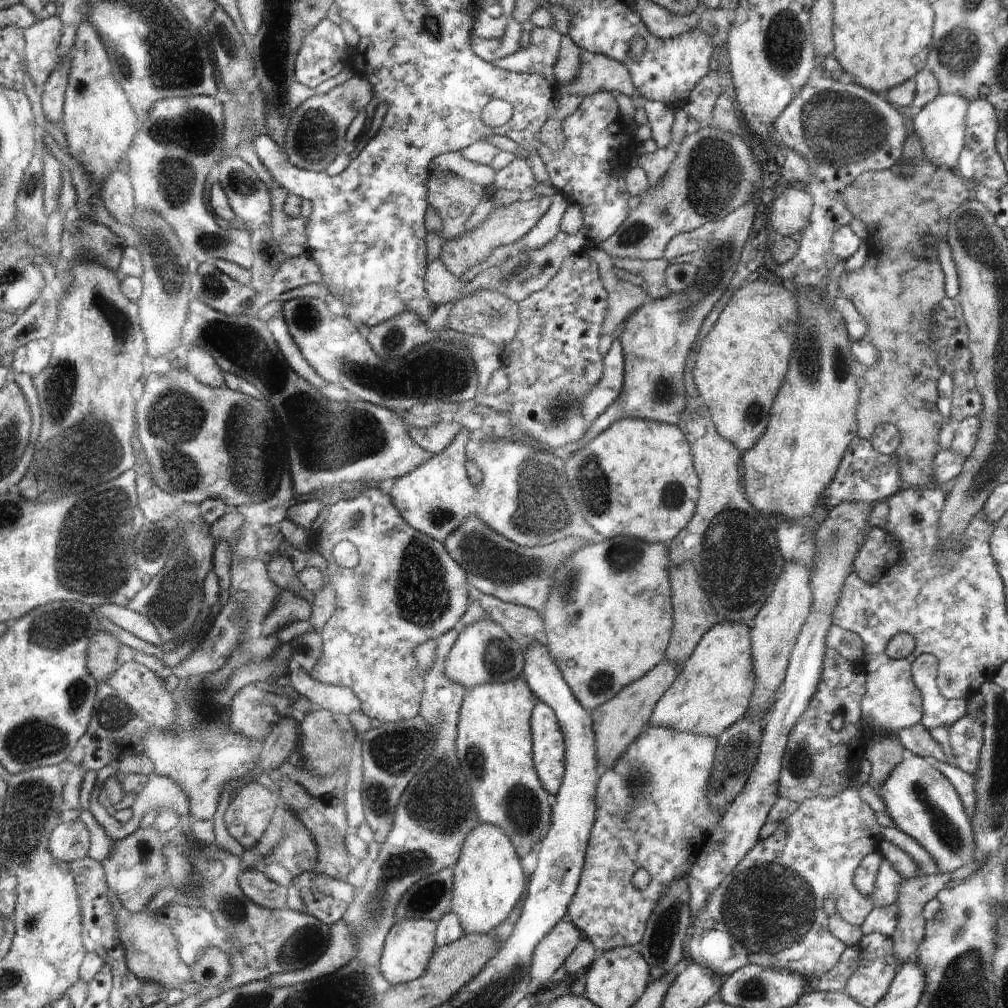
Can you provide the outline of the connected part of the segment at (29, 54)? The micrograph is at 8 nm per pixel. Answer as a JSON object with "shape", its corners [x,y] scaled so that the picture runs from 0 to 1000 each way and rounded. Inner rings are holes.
{"shape":[[[44,14],[31,27],[24,30],[24,65],[39,89],[59,63],[58,45],[61,28],[62,23],[58,14]]]}

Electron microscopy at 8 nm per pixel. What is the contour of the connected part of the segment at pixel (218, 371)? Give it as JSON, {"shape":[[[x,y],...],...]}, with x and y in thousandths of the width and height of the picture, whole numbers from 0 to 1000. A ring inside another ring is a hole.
{"shape":[[[195,343],[188,345],[184,365],[187,369],[192,369],[192,375],[200,377],[202,381],[208,381],[212,385],[223,383],[221,367],[201,345]]]}

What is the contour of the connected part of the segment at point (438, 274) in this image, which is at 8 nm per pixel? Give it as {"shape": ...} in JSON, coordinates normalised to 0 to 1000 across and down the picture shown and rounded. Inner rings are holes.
{"shape":[[[436,256],[427,259],[423,269],[423,286],[436,303],[450,301],[457,296],[461,281],[441,265]]]}

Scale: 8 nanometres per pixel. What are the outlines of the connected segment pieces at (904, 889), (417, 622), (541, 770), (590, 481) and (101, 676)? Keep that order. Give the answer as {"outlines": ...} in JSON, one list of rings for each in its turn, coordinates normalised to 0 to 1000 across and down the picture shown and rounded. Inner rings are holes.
{"outlines":[[[[975,855],[960,856],[956,859],[946,863],[946,865],[938,865],[931,867],[923,867],[920,869],[909,870],[904,872],[896,872],[892,879],[892,890],[889,897],[892,899],[891,919],[885,929],[886,947],[892,954],[893,958],[899,955],[907,955],[911,950],[910,940],[915,935],[918,926],[918,911],[915,909],[915,902],[917,898],[926,892],[931,885],[937,881],[940,881],[944,876],[952,875],[960,871],[967,863],[973,862]]],[[[375,482],[359,486],[349,496],[337,496],[337,498],[333,498],[326,505],[323,516],[321,516],[319,521],[315,522],[313,528],[317,528],[315,530],[315,534],[317,534],[317,546],[315,547],[324,556],[326,574],[334,591],[334,601],[327,615],[323,617],[319,624],[320,646],[317,653],[313,656],[313,662],[307,667],[307,670],[318,678],[348,683],[358,696],[359,706],[363,710],[366,710],[367,713],[371,712],[371,714],[377,714],[380,717],[392,717],[411,713],[417,708],[417,694],[420,693],[419,685],[422,685],[422,677],[419,677],[419,673],[422,673],[421,665],[417,665],[415,659],[413,659],[412,643],[424,635],[433,635],[437,630],[448,625],[452,621],[452,617],[460,611],[460,607],[463,606],[462,601],[464,601],[464,585],[462,585],[464,583],[464,575],[462,575],[464,568],[446,552],[444,545],[440,544],[440,540],[438,537],[434,537],[433,535],[429,536],[430,533],[426,533],[422,529],[415,528],[415,526],[409,524],[410,521],[405,520],[402,513],[398,511],[396,506],[393,506],[393,500],[391,500],[390,494],[385,492],[385,490],[381,490],[381,488],[377,488]],[[337,537],[347,537],[353,542],[356,557],[350,564],[336,563],[329,554],[328,547]]],[[[537,694],[527,706],[530,758],[542,786],[548,790],[556,784],[561,770],[561,729],[553,709]]],[[[617,416],[562,456],[565,484],[569,492],[573,492],[573,500],[577,500],[577,508],[581,508],[581,518],[599,536],[607,532],[626,532],[662,543],[681,524],[689,509],[694,480],[681,436],[672,422],[643,416]]],[[[107,626],[95,627],[89,634],[87,643],[87,664],[97,678],[108,674],[119,661],[116,656],[121,639]]]]}

